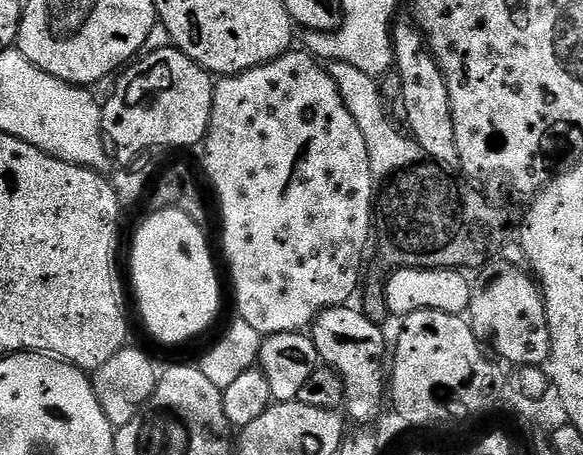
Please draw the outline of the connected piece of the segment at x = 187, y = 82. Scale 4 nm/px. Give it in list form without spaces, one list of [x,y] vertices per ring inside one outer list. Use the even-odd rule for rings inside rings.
[[[166,47],[126,65],[102,105],[103,134],[120,165],[130,165],[146,148],[191,148],[206,141],[216,81],[178,48]]]

